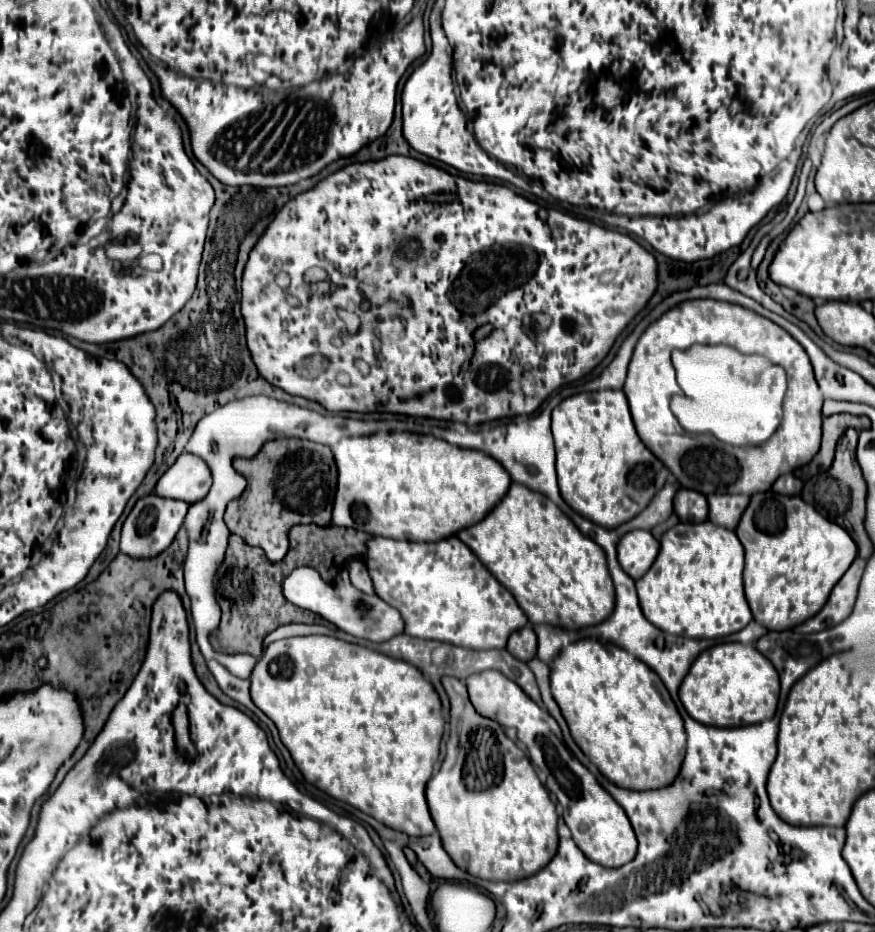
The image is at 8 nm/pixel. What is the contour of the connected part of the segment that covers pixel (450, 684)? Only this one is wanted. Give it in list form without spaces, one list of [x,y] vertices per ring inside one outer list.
[[[442,676],[442,686],[450,696],[450,740],[446,744],[446,758],[436,776],[430,778],[426,786],[426,800],[430,806],[432,820],[440,832],[442,846],[452,858],[452,862],[482,880],[492,882],[512,882],[528,878],[540,872],[558,850],[558,814],[548,792],[544,790],[540,778],[536,776],[526,754],[506,738],[504,728],[476,714],[474,706],[468,700],[466,684]]]

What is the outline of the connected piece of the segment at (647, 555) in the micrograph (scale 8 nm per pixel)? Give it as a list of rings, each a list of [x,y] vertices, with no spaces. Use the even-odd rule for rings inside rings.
[[[632,530],[618,544],[620,566],[634,580],[642,578],[648,572],[658,552],[660,552],[660,542],[646,530]]]

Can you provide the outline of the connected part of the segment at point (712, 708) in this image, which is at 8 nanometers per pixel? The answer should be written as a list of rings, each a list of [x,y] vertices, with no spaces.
[[[724,642],[704,650],[680,686],[680,700],[686,712],[702,724],[722,728],[770,720],[776,714],[778,696],[780,680],[772,662],[762,656],[756,646],[740,642]]]

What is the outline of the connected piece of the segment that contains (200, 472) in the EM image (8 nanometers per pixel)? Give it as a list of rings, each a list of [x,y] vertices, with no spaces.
[[[180,454],[180,458],[162,474],[156,484],[156,494],[162,498],[176,498],[188,504],[202,500],[212,486],[208,464],[194,454]]]

